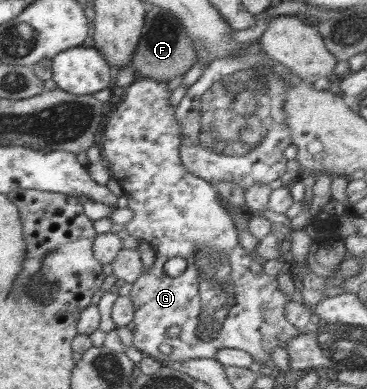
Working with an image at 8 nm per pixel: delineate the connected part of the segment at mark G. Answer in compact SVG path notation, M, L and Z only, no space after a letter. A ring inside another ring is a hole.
M137 77L134 82L128 85L126 89L126 99L118 105L117 110L114 112L115 116L108 119L106 128L104 129L104 141L102 141L101 155L106 160L107 168L111 172L112 178L118 181L118 185L122 187L123 195L126 195L128 199L128 209L134 211L134 217L130 222L126 224L126 228L130 236L139 238L140 240L148 241L152 249L156 252L156 259L149 270L142 272L140 277L136 279L129 292L129 298L131 299L134 308L134 329L132 333L134 338L132 339L132 345L144 353L144 355L151 356L154 360L160 361L162 358L168 360L183 362L193 359L212 359L215 357L215 353L222 348L230 348L237 350L247 351L254 359L254 361L263 365L267 359L271 358L271 351L274 347L283 347L285 349L287 341L300 334L300 331L296 326L293 326L286 320L284 316L284 305L292 298L288 300L287 296L284 296L278 289L277 276L269 276L264 272L264 266L258 264L256 260L252 258L252 253L247 252L242 246L240 246L240 233L234 224L234 220L228 210L226 210L226 203L219 197L219 193L216 191L215 185L192 175L183 165L179 156L179 147L183 138L181 132L181 125L176 119L175 107L170 105L170 97L172 91L166 87L168 82L166 81L154 81L149 77ZM172 325L178 325L181 331L178 337L169 337L167 329ZM166 343L166 345L172 346L172 353L164 355L160 352L160 345Z

